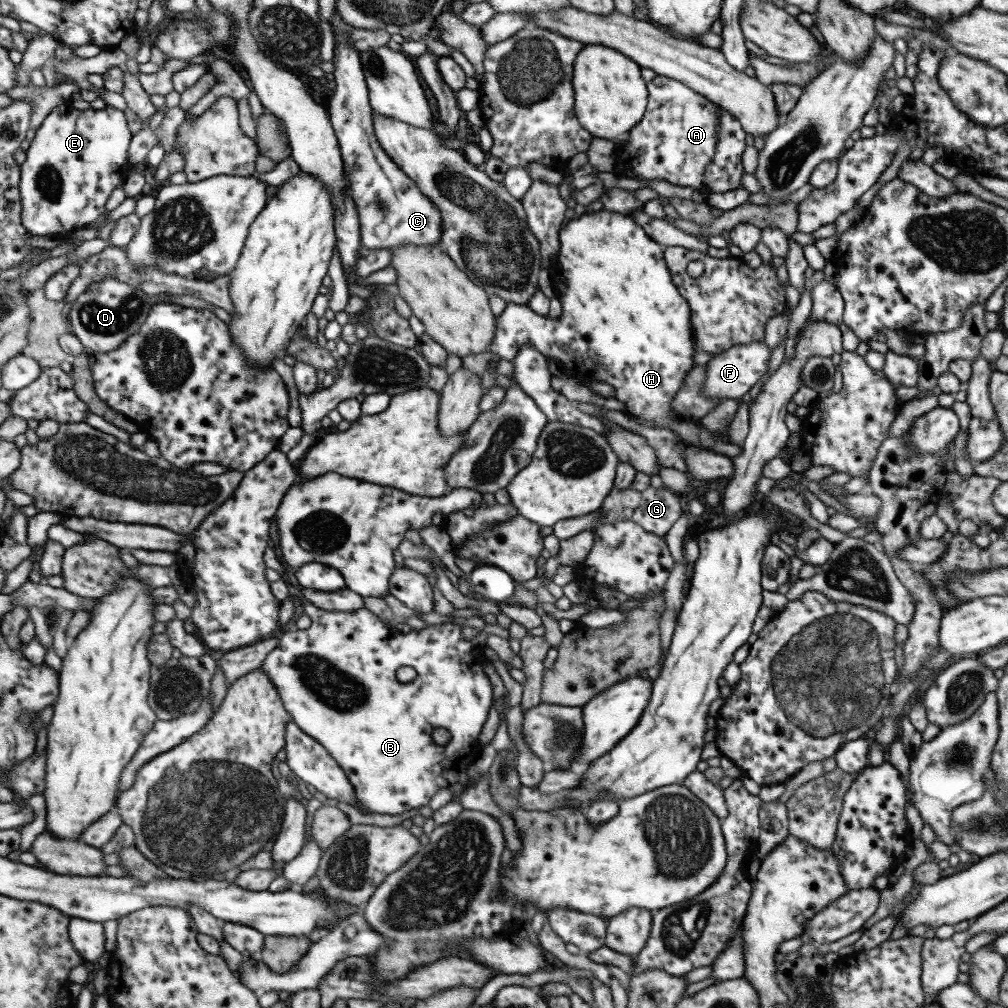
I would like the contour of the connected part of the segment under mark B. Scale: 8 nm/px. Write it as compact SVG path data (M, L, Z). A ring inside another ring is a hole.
M298 598L303 606L304 613L312 619L312 626L308 630L296 630L296 632L286 632L281 635L281 644L273 652L268 654L266 661L260 666L260 669L270 678L275 688L280 694L280 699L284 708L292 716L294 724L300 727L302 732L308 734L317 740L319 744L334 758L334 761L342 767L350 783L354 785L358 807L363 814L379 812L380 814L397 815L408 812L413 809L426 806L438 792L438 790L450 790L451 800L460 801L460 796L465 788L472 783L478 782L468 774L468 768L474 765L480 757L484 746L480 745L478 736L482 732L484 723L494 704L494 690L484 668L487 659L484 657L482 647L474 646L471 640L465 640L462 636L462 627L460 624L443 623L436 626L429 626L424 630L415 630L409 634L401 634L396 628L387 628L381 620L364 608L358 608L356 611L326 611L318 608L306 598ZM402 666L410 666L418 672L417 678L408 684L398 682L396 670ZM435 728L446 728L450 732L450 741L446 746L438 746L432 740L432 732Z

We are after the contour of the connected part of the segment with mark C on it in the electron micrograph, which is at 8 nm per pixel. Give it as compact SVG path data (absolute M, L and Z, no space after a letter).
M340 11L332 13L334 43L334 94L327 105L330 122L338 140L344 162L343 170L350 182L351 198L359 216L362 246L371 249L398 245L434 245L442 238L442 221L438 210L420 193L420 188L390 159L380 147L374 131L374 110L369 103L360 52L350 41L353 28L342 19Z

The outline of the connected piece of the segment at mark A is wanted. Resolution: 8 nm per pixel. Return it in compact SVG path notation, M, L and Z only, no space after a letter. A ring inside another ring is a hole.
M656 75L647 82L648 104L642 120L630 129L630 140L617 149L617 163L614 173L621 177L637 181L663 180L679 187L690 187L702 190L705 182L705 171L717 150L719 140L718 116L720 108L715 102L694 92L684 83Z

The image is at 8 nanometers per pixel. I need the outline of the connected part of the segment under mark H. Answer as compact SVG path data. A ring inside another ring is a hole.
M604 209L593 214L584 213L580 218L569 217L568 223L560 229L559 236L560 250L550 270L554 276L556 296L562 303L562 315L559 318L540 316L526 305L508 303L502 314L497 316L496 333L494 333L494 339L492 339L490 347L488 347L488 352L494 354L495 357L500 356L500 358L504 358L504 360L512 363L518 354L518 350L524 344L533 344L538 348L538 352L544 356L555 358L567 367L576 367L579 372L578 376L582 377L584 381L599 380L613 386L616 391L615 398L625 404L627 414L652 422L658 428L667 428L666 426L672 423L674 418L676 419L676 414L672 412L672 400L674 400L676 392L682 386L683 379L688 371L695 366L694 355L696 353L696 346L694 346L694 328L692 328L692 318L690 318L690 306L688 306L686 298L682 296L681 292L673 284L663 256L664 247L654 242L629 215L608 212Z

